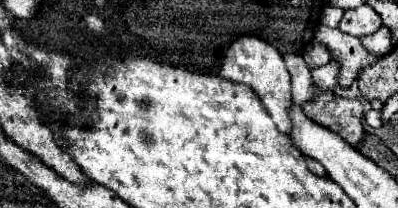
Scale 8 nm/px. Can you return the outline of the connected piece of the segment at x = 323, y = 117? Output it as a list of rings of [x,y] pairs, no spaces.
[[[315,88],[315,98],[303,104],[303,112],[309,120],[339,134],[349,146],[357,148],[361,144],[365,132],[361,124],[363,104],[359,100],[337,98],[333,92]]]

